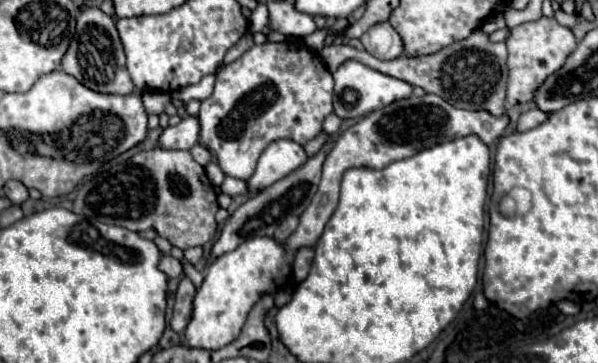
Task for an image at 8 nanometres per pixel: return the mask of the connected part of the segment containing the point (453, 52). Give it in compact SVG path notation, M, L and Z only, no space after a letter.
M473 31L467 39L451 43L449 47L423 57L397 57L391 61L375 59L369 53L357 51L351 45L327 45L321 49L321 59L333 73L341 63L353 59L385 75L403 79L411 85L423 87L427 93L435 93L459 109L485 109L493 115L505 111L505 89L507 89L507 49L505 43L491 43L483 31Z

